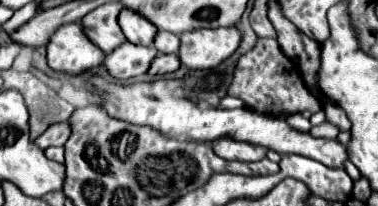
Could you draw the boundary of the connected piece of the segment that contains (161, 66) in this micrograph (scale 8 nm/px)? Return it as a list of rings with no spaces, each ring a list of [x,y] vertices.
[[[157,55],[155,61],[151,61],[151,67],[149,67],[149,75],[165,75],[165,73],[171,73],[179,67],[179,59],[175,55]]]

